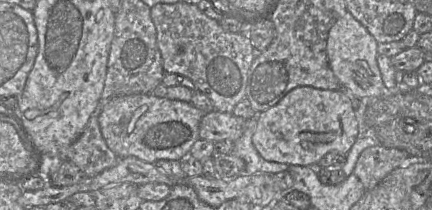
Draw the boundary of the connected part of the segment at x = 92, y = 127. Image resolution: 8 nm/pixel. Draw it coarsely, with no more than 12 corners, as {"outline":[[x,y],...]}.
{"outline":[[97,106],[82,134],[62,149],[87,177],[115,166],[119,157],[107,146]]}

